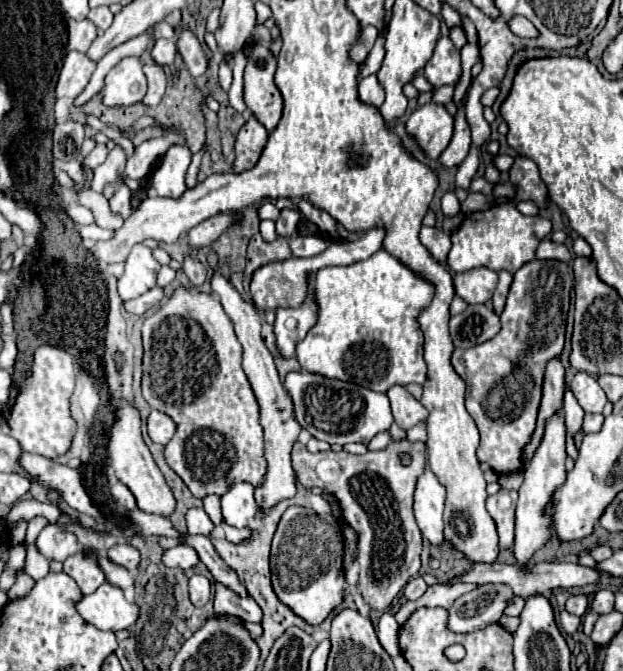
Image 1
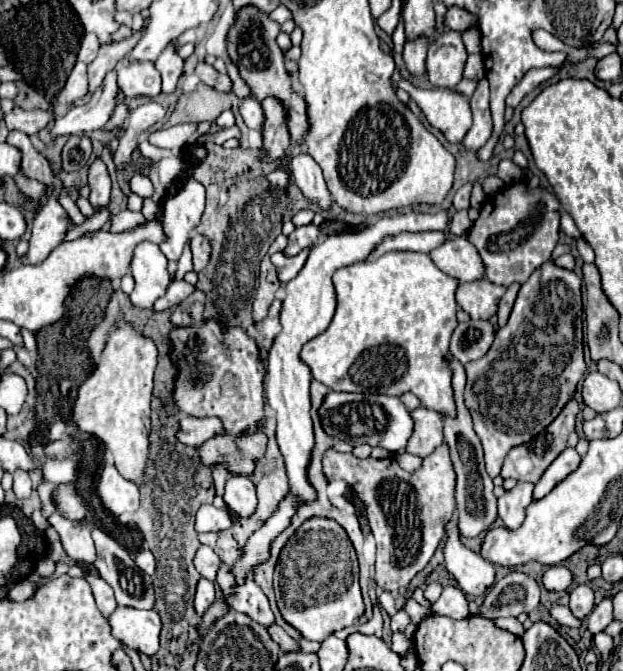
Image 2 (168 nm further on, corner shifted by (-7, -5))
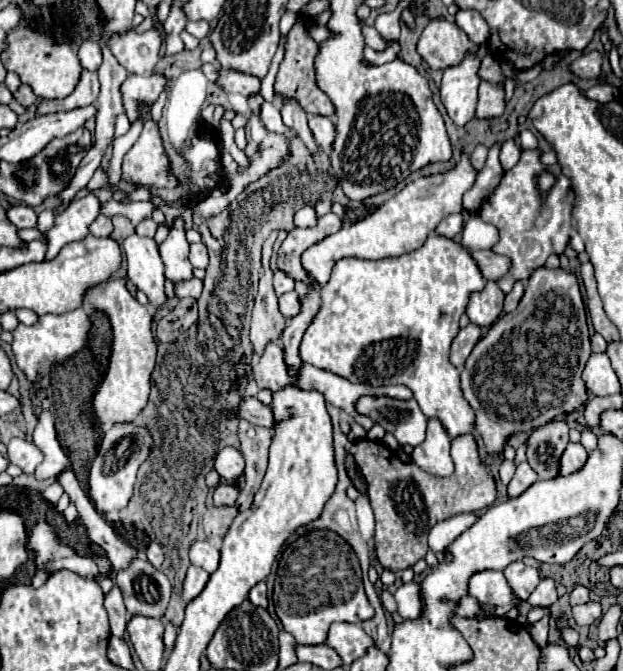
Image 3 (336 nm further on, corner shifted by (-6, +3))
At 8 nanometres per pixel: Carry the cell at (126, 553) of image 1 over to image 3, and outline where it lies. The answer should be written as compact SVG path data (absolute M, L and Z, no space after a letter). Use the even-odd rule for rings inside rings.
M151 542L151 546L147 548L147 558L149 558L149 562L151 562L155 568L161 568L161 564L163 564L163 560L165 560L161 544L157 544L157 542Z

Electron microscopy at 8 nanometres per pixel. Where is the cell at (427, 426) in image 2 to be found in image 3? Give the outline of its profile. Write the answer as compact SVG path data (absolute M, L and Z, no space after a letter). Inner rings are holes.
M429 420L427 438L425 442L413 448L411 460L425 472L431 472L435 476L451 476L453 460L449 456L449 446L451 446L451 438L447 436L441 422Z

